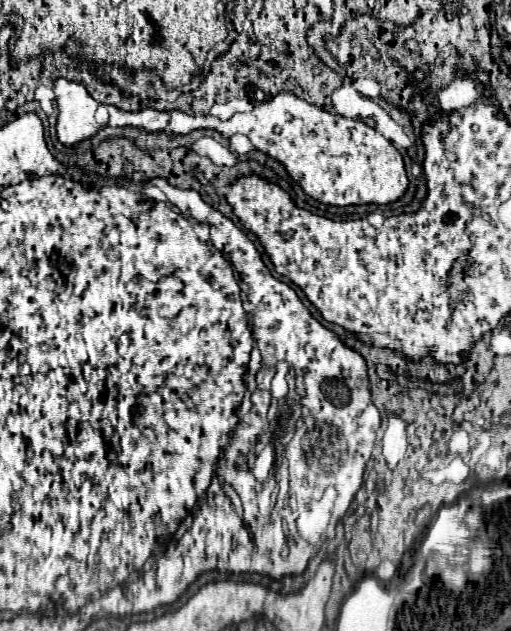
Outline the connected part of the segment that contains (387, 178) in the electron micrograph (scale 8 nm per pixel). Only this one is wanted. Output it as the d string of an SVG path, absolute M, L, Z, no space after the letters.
M288 92L272 100L264 100L262 96L260 100L254 98L254 110L250 114L234 114L228 122L214 116L186 116L178 110L158 112L146 108L140 112L124 112L110 106L110 126L134 126L146 132L172 132L176 136L184 136L192 130L216 130L224 138L244 134L256 150L278 160L310 198L328 206L390 204L400 200L410 184L402 154L390 140L362 120L330 114Z

